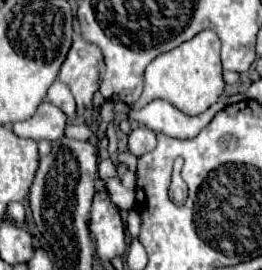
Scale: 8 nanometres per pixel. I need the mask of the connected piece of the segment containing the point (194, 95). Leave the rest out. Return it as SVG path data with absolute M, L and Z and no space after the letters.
M211 30L199 32L191 42L183 42L171 52L159 54L147 68L145 68L145 86L141 98L133 104L133 110L143 108L151 100L167 100L187 116L203 114L209 106L213 106L219 96L223 94L225 82L221 78L221 60L219 60L219 38Z

